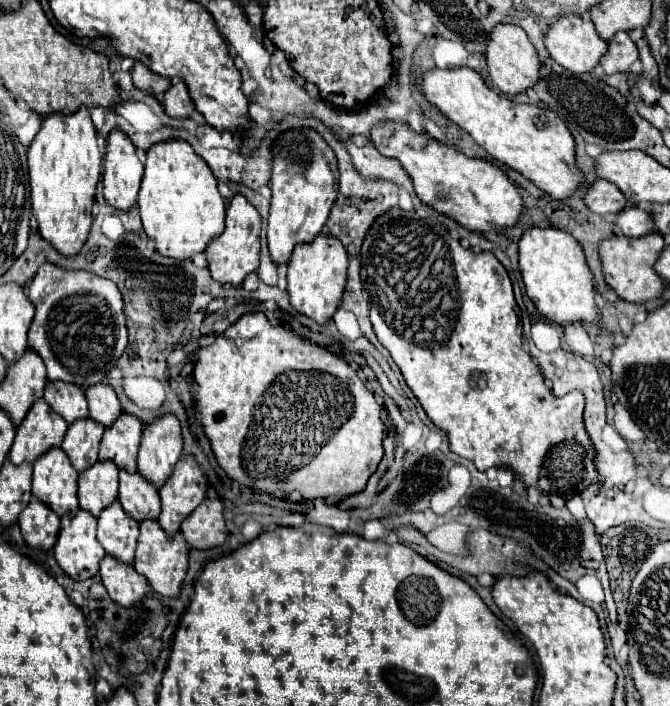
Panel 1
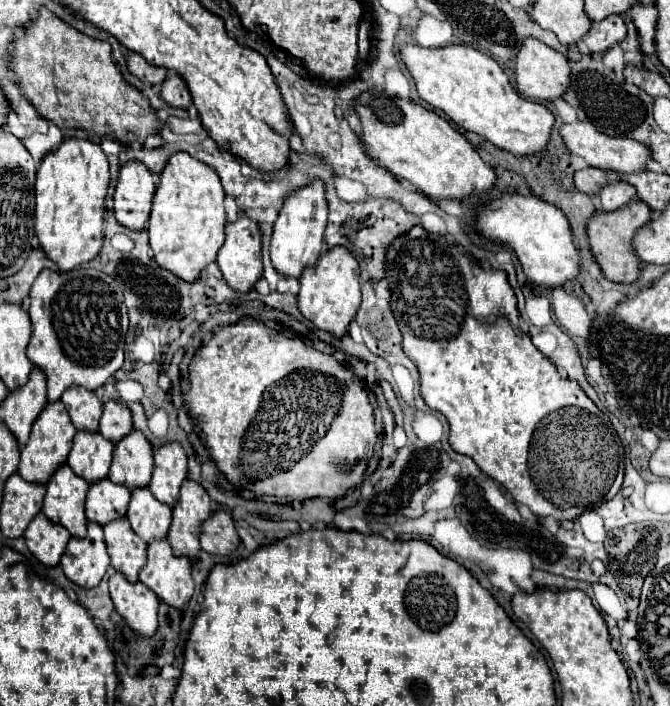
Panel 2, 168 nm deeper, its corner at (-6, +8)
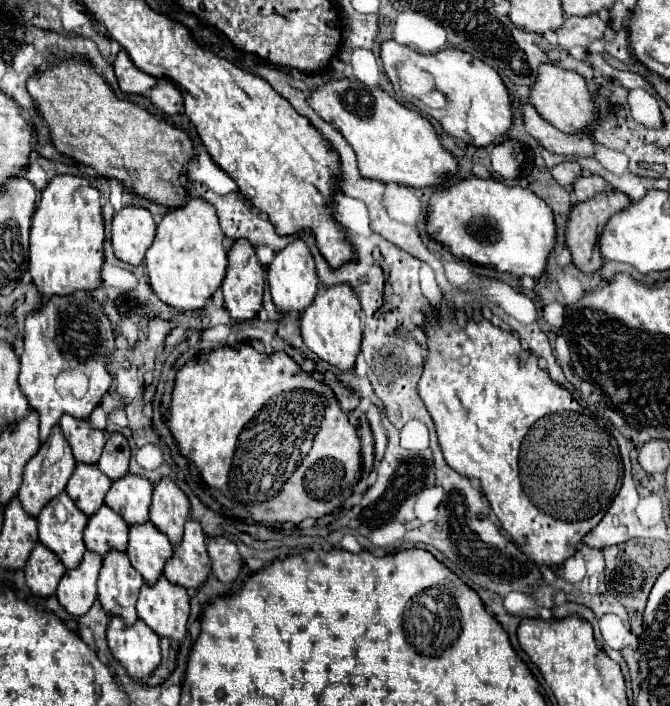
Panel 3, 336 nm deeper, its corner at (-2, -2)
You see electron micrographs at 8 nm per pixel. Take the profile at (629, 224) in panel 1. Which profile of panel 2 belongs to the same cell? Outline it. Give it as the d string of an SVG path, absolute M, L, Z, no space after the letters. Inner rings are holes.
M611 182L595 198L601 212L603 210L615 212L615 210L619 210L619 208L623 208L635 200L637 200L637 190L627 182Z

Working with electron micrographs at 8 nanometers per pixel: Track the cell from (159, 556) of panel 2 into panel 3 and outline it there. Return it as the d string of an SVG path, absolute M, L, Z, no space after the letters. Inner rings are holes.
M161 576L159 584L153 584L153 588L141 588L137 616L159 638L169 638L173 644L179 644L187 634L189 594L185 588L179 588Z

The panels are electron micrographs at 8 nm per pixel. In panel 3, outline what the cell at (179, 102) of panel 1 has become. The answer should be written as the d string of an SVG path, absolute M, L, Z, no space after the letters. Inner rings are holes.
M159 82L151 90L149 100L159 110L163 110L165 114L179 114L183 110L183 96L181 96L181 92L177 90L175 84L169 84L169 82Z

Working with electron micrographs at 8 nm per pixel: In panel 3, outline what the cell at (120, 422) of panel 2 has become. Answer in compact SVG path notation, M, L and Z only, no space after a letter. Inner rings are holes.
M123 434L107 436L107 444L99 458L99 470L111 480L119 480L129 470L129 444Z

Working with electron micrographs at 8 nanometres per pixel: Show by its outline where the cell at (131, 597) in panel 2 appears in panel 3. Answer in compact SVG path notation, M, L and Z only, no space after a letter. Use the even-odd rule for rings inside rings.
M113 616L107 628L107 642L111 656L139 684L147 684L147 680L161 664L159 636L149 632L141 620L127 628L117 616Z

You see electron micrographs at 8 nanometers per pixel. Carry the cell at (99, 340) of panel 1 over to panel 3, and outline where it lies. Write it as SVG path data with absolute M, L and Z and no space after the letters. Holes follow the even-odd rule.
M75 292L69 298L51 298L41 304L39 312L27 318L19 386L29 402L29 408L39 414L41 442L49 438L51 428L59 424L63 414L69 414L77 420L89 418L113 382L105 368L113 352L113 326L109 324L101 304L87 292ZM63 374L77 374L87 382L81 390L73 388L73 384L57 384L59 376Z

